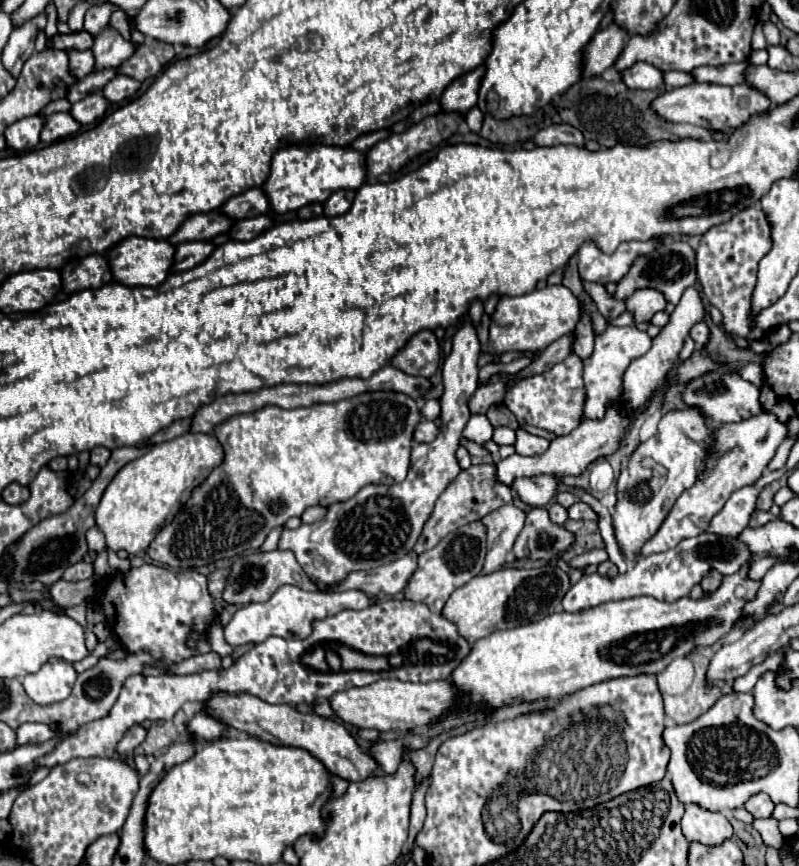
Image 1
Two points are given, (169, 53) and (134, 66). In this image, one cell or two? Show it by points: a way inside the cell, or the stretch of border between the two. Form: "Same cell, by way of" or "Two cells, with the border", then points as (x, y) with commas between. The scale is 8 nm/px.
Same cell, by way of (163, 46)

